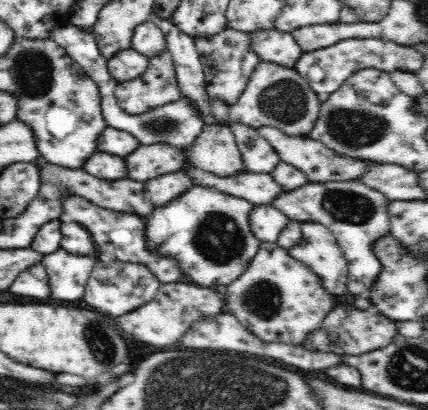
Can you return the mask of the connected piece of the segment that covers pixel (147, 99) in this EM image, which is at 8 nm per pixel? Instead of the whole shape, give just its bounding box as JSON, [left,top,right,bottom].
[115,51,183,115]

